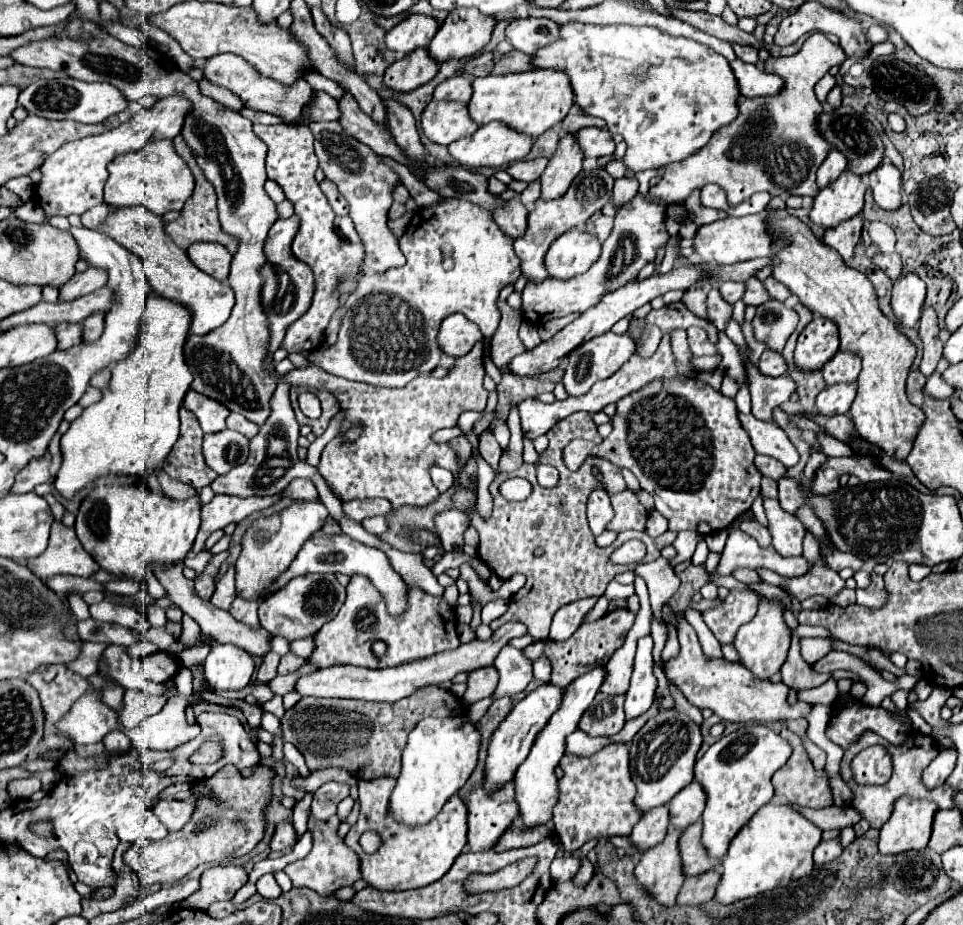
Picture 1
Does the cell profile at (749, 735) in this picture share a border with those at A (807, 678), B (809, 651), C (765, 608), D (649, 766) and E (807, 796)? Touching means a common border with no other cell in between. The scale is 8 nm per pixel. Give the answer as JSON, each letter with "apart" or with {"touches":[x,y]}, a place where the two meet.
{"A":"apart","B":"apart","C":"apart","D":{"touches":[693,769]},"E":{"touches":[788,757]}}

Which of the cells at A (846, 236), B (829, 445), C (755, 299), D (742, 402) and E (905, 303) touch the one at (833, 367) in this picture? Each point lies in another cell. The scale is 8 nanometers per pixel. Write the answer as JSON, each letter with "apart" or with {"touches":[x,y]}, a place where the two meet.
{"A":"apart","B":"apart","C":"apart","D":"apart","E":"apart"}

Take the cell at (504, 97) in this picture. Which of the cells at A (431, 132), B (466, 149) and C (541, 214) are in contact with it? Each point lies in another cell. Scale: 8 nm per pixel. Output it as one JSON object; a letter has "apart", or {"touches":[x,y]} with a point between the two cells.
{"A":{"touches":[469,115]},"B":{"touches":[509,127]},"C":"apart"}

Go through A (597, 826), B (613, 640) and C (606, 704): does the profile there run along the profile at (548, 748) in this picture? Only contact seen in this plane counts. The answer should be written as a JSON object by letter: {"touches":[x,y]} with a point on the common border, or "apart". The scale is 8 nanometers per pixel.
{"A":{"touches":[557,799]},"B":{"touches":[583,674]},"C":{"touches":[586,709]}}

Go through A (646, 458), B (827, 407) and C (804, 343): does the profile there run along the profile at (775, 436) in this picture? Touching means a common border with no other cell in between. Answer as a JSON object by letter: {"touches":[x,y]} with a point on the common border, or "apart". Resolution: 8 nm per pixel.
{"A":{"touches":[747,433]},"B":"apart","C":"apart"}

